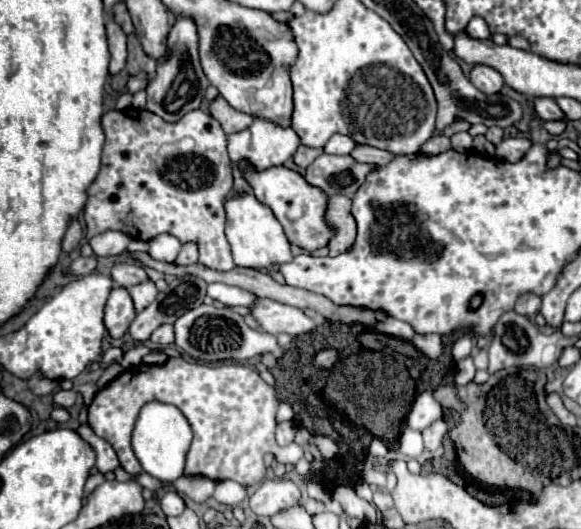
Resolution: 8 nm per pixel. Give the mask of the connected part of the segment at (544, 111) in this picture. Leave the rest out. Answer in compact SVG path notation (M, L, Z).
M537 98L535 110L543 120L563 120L565 118L563 110L557 106L557 102L553 98Z

